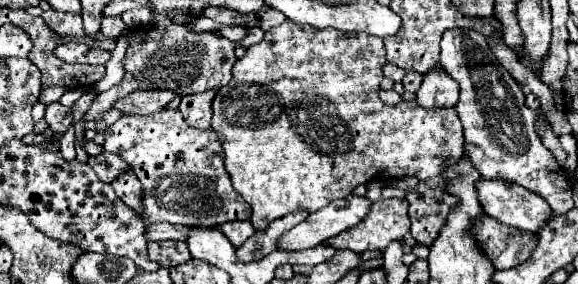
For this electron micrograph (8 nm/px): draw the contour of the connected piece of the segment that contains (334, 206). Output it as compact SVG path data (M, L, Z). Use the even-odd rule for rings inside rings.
M348 194L346 198L332 200L328 206L310 214L304 222L294 226L278 240L280 250L304 250L314 248L328 238L352 228L364 220L372 202L366 196Z

